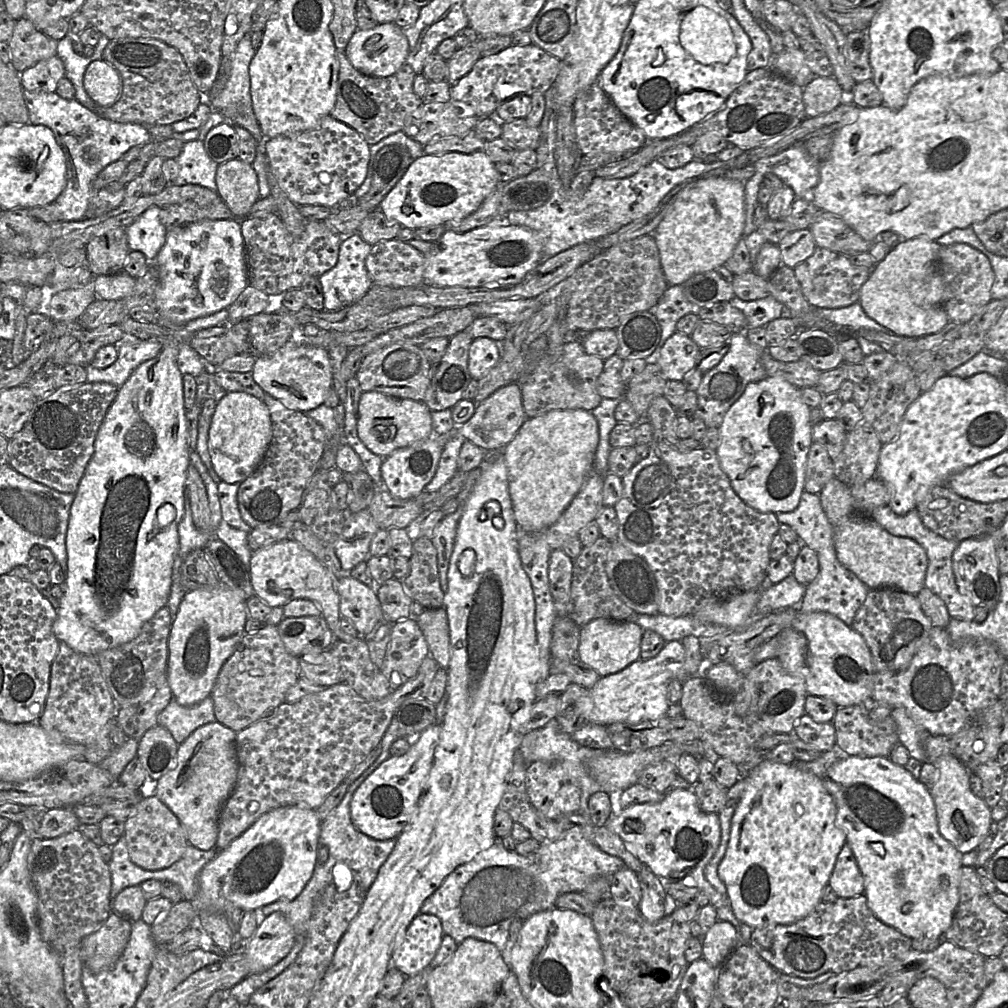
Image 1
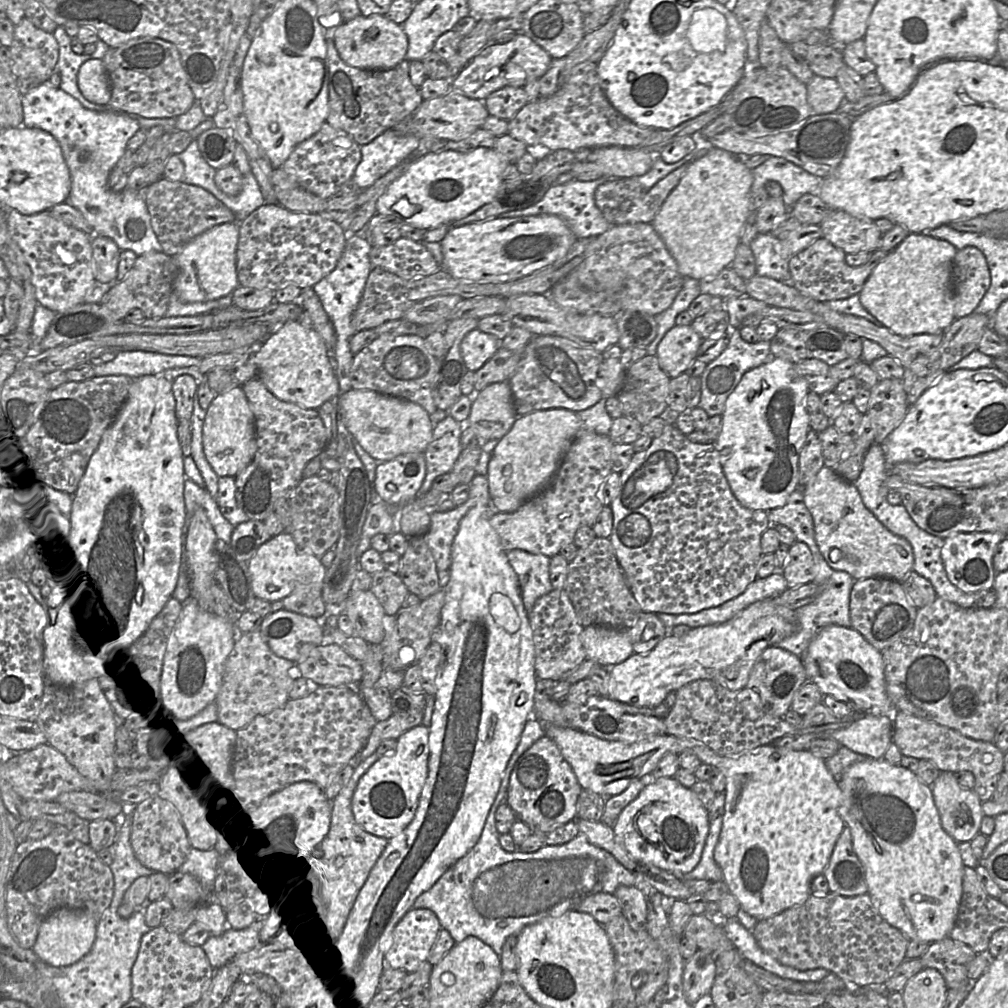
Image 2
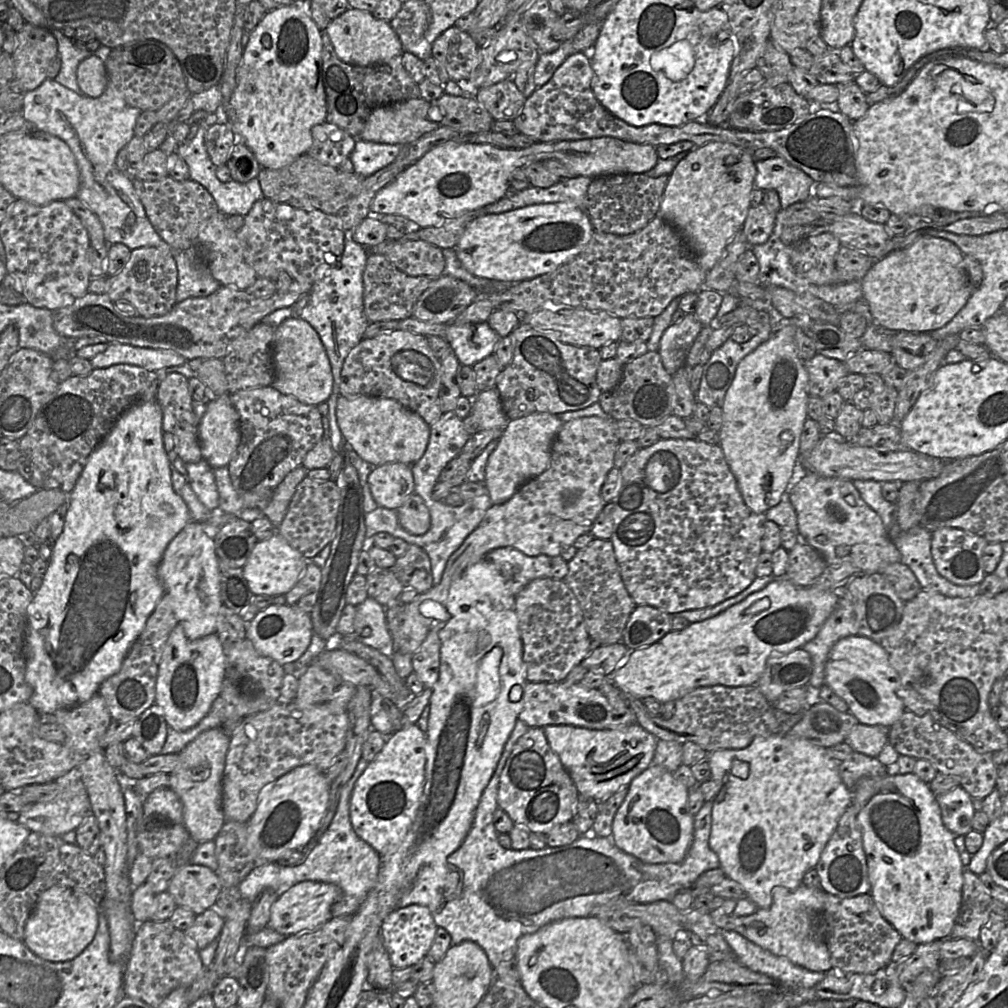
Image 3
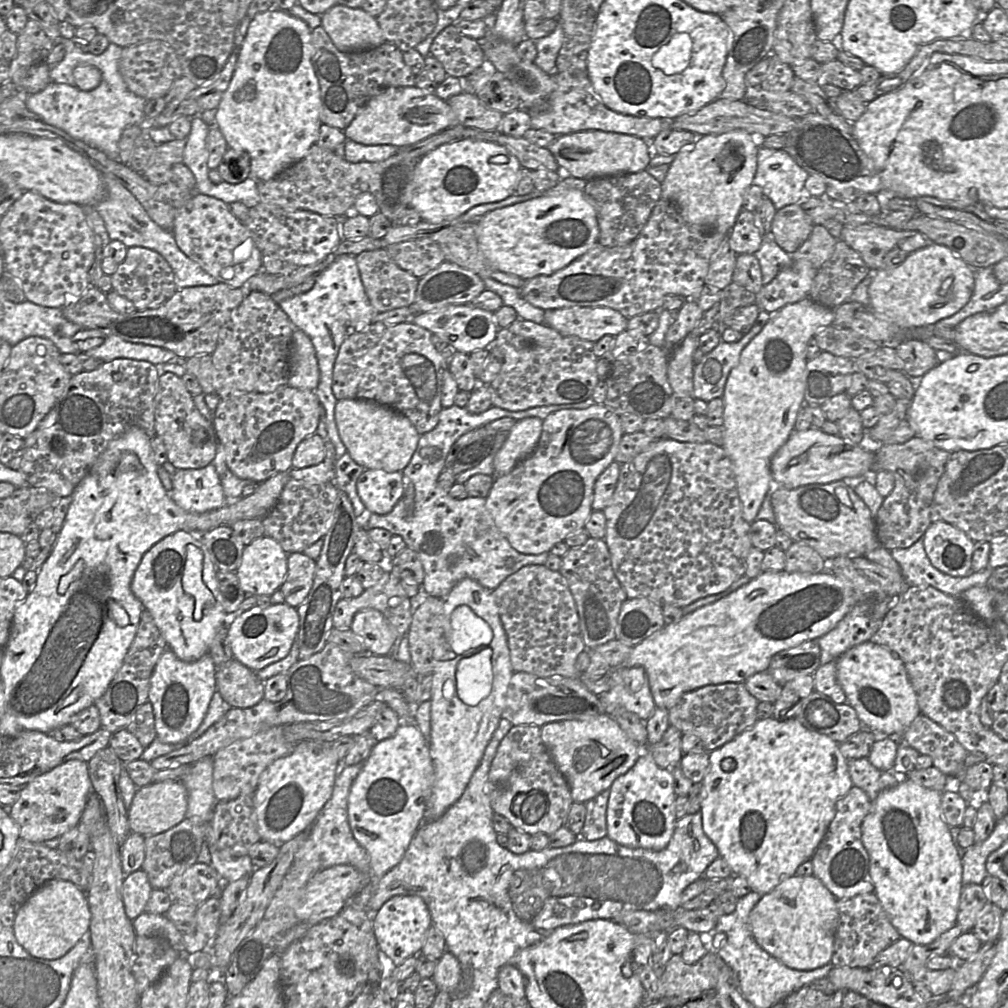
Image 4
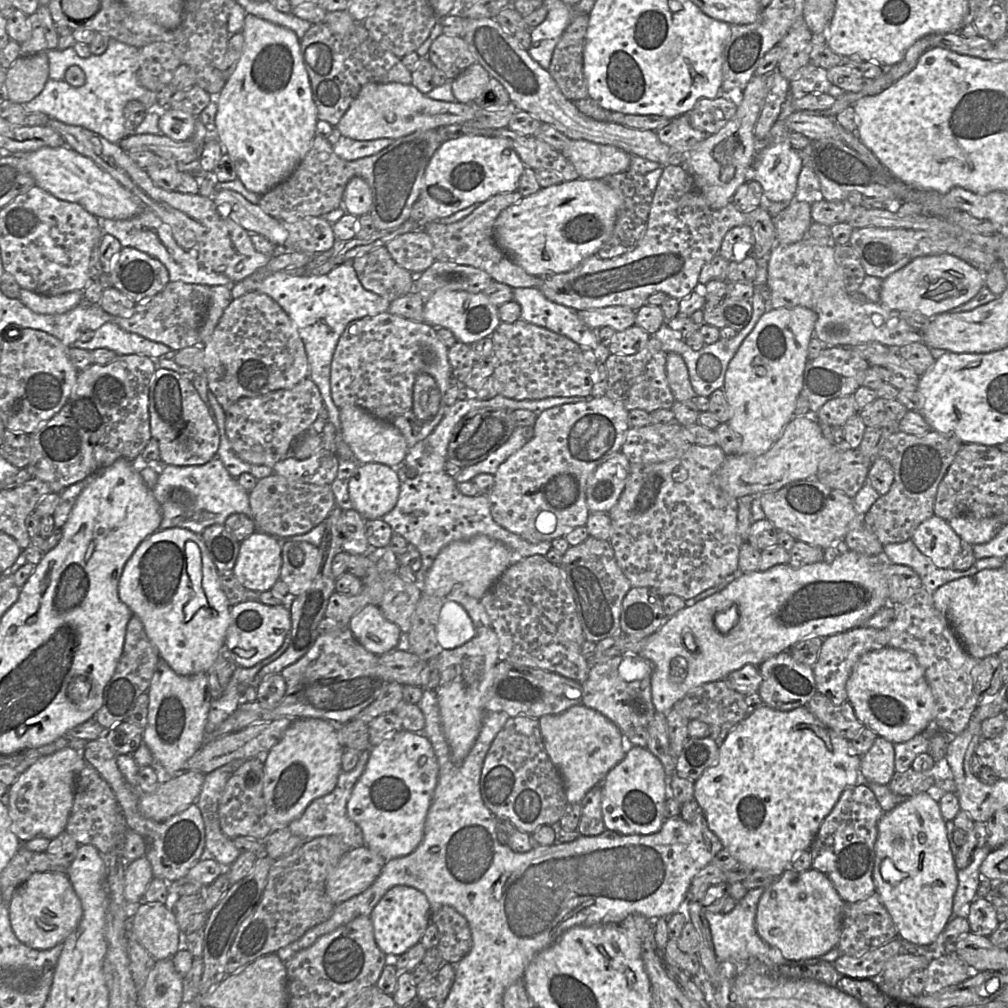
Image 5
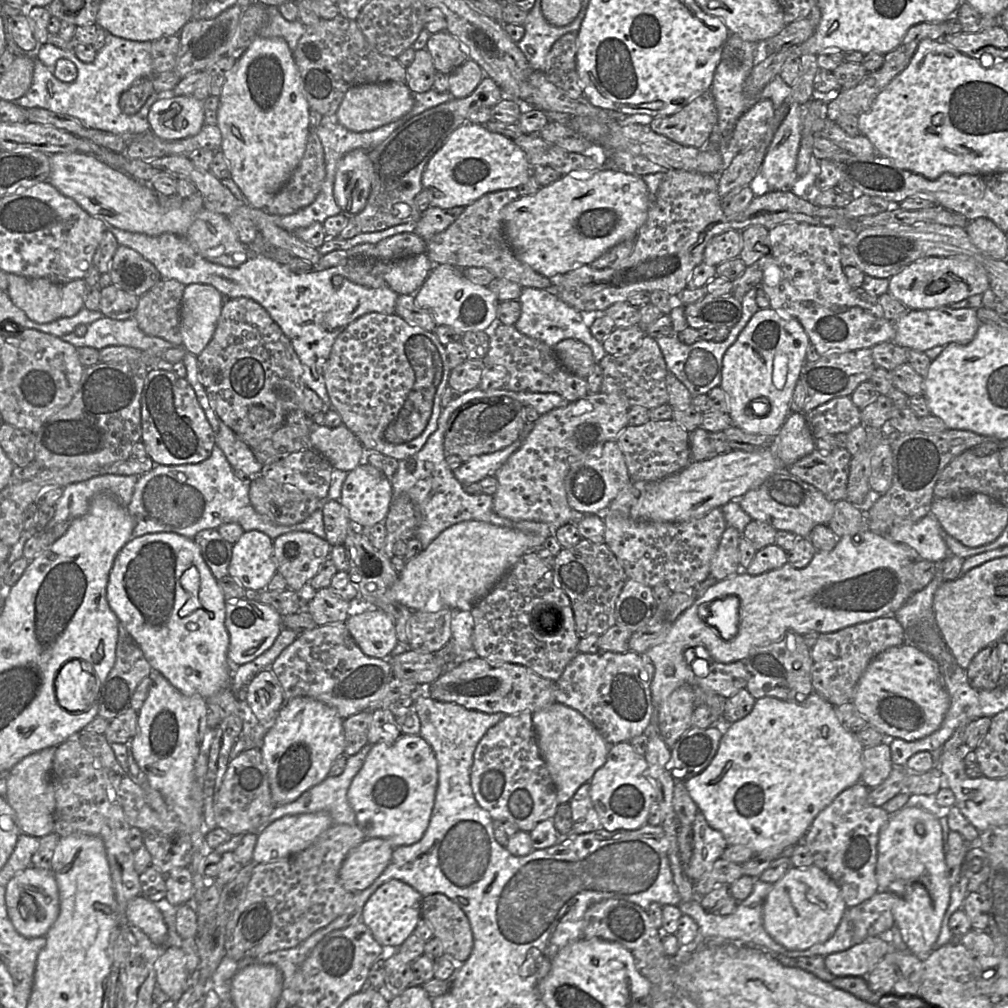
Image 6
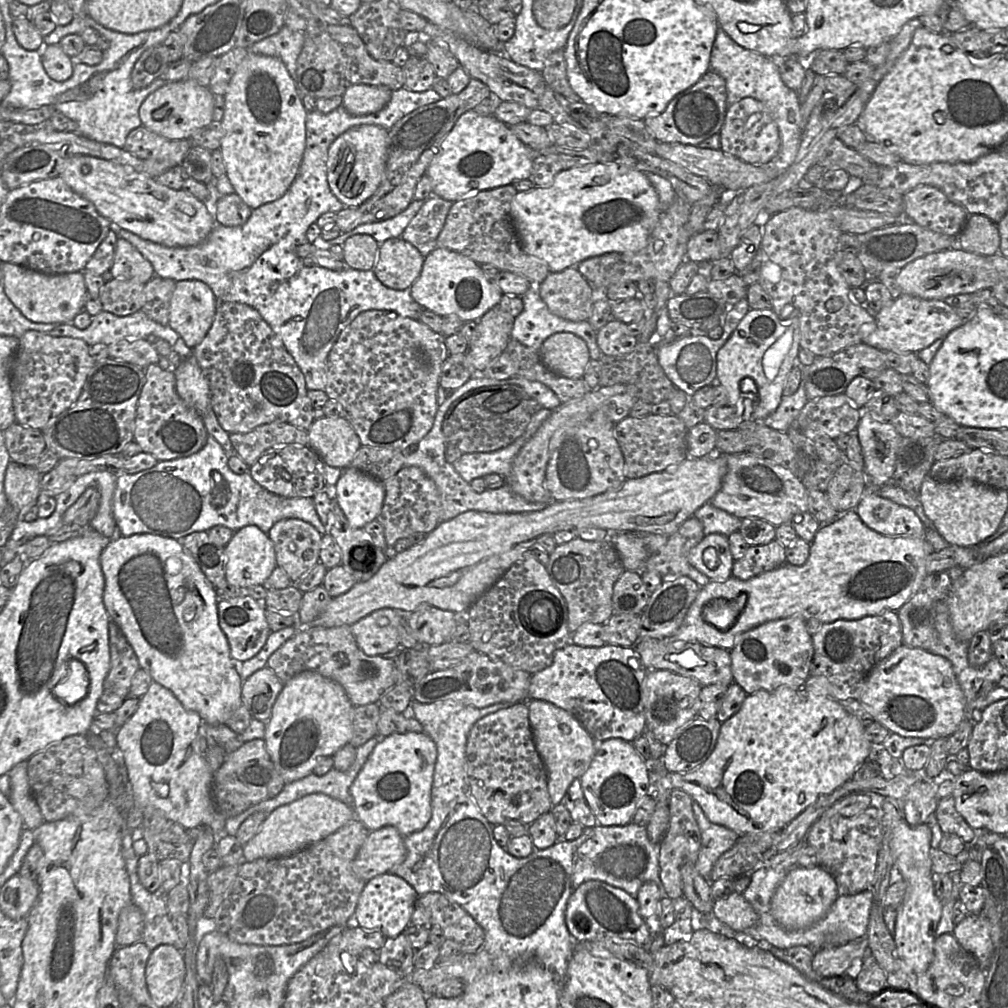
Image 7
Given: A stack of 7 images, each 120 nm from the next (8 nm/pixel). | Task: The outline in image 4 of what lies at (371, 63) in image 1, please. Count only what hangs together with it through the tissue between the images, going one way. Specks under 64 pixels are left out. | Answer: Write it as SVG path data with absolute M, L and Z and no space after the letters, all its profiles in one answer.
M335 5L321 15L321 26L344 53L376 48L386 42L376 18L361 8Z

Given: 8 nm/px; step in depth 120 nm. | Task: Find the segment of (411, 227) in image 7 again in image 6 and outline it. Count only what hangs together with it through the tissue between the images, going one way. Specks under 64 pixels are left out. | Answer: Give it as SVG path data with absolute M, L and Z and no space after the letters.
M430 206L421 213L413 232L427 243L434 235L446 230L464 209L465 207L442 209Z

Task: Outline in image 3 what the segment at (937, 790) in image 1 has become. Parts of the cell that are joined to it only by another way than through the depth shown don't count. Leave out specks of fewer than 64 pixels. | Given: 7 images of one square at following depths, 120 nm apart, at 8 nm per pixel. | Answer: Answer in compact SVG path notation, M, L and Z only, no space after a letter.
M958 786L944 794L936 796L945 827L955 835L965 836L972 830L972 818L975 809L972 797Z

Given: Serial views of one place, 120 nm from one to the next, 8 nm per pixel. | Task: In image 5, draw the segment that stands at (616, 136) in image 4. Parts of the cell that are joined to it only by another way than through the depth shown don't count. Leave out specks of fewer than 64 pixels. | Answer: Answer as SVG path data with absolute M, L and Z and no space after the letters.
M571 139L561 153L573 164L578 179L602 179L627 171L631 155L611 145Z

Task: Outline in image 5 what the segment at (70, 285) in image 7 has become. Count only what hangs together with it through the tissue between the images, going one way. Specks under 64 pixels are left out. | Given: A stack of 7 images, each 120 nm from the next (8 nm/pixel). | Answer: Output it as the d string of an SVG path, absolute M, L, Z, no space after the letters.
M21 288L19 300L38 314L62 314L74 309L83 301L83 292L71 291L50 296Z

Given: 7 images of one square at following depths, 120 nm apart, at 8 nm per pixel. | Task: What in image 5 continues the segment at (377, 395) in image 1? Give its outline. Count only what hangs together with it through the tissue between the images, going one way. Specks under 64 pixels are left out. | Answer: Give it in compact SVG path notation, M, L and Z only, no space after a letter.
M353 405L340 408L339 415L343 441L350 447L359 464L373 462L392 467L403 463L409 448L398 428L378 420L364 409Z

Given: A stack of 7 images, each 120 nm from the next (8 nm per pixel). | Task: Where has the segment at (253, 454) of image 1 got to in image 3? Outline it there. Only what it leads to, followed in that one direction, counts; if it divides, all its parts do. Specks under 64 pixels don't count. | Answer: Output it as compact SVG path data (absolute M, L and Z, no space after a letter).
M226 393L207 404L199 423L203 459L213 468L227 467L241 440L239 415Z

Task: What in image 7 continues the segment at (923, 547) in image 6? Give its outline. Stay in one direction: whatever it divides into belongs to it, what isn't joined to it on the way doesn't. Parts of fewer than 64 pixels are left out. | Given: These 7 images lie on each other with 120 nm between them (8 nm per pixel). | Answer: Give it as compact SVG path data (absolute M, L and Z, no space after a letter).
M868 491L855 510L869 528L883 535L925 538L926 527L912 509L884 498L876 491Z

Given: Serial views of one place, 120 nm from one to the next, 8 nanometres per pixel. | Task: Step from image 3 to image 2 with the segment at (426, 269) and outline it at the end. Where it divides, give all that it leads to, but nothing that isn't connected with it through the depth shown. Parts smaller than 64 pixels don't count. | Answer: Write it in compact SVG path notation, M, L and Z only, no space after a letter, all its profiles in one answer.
M400 238L390 245L373 247L370 252L370 261L372 268L381 268L404 279L417 279L440 270L434 256L422 242L405 238Z

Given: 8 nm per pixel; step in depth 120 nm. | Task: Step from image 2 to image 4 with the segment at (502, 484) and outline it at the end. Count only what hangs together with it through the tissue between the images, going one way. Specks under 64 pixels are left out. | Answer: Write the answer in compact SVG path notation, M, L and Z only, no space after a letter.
M528 417L516 421L496 453L493 461L494 478L508 474L536 448L542 432L543 420Z

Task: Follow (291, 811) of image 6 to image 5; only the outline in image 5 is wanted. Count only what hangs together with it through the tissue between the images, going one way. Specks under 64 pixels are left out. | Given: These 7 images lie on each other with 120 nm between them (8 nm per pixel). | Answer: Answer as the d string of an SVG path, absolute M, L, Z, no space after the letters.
M369 748L361 751L355 767L350 771L340 772L335 788L329 794L313 800L299 818L287 825L292 834L302 838L304 842L319 836L336 835L341 837L350 849L365 845L360 827L347 814L347 802L355 783L365 769L369 754Z

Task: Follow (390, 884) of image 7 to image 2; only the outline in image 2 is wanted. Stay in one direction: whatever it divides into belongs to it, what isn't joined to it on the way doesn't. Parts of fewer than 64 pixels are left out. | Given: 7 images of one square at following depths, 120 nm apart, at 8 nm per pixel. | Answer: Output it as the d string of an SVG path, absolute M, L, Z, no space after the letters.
M412 908L396 925L385 955L386 967L414 972L428 961L442 927L430 909Z

